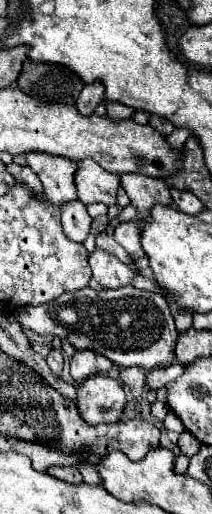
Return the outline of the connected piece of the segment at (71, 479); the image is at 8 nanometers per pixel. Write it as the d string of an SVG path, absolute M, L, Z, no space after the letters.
M55 465L55 467L49 467L47 473L53 475L55 479L61 479L61 481L67 481L67 483L83 483L83 477L81 477L79 469L75 469L75 467Z

